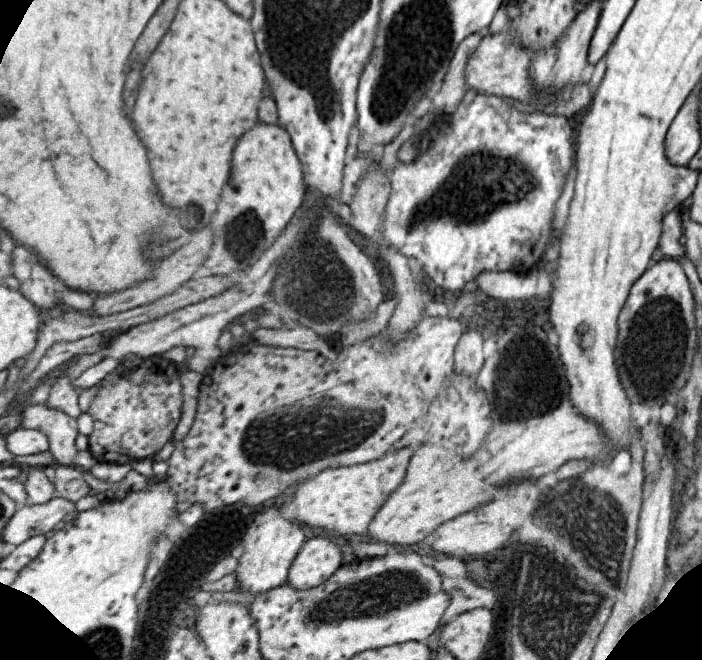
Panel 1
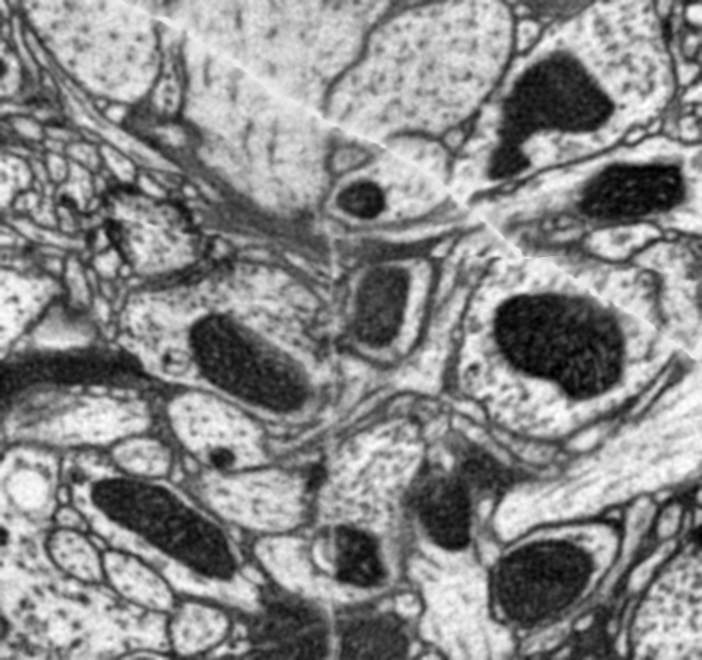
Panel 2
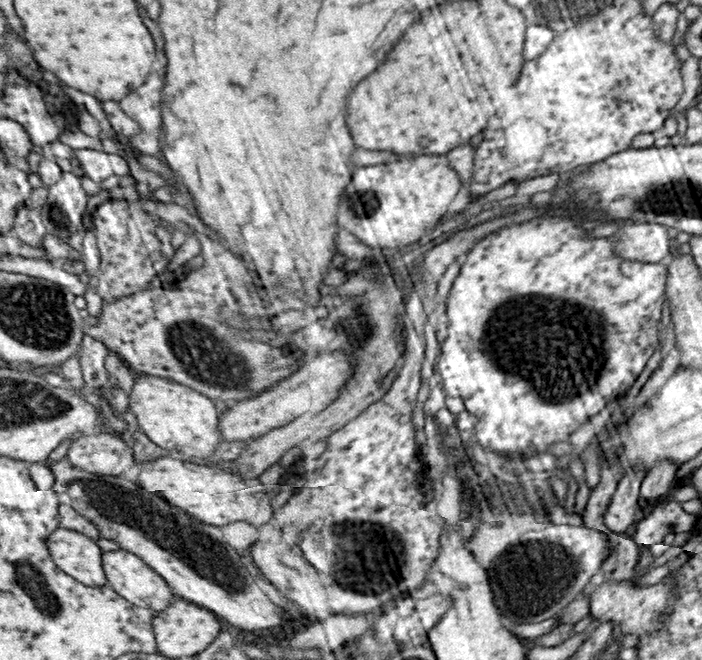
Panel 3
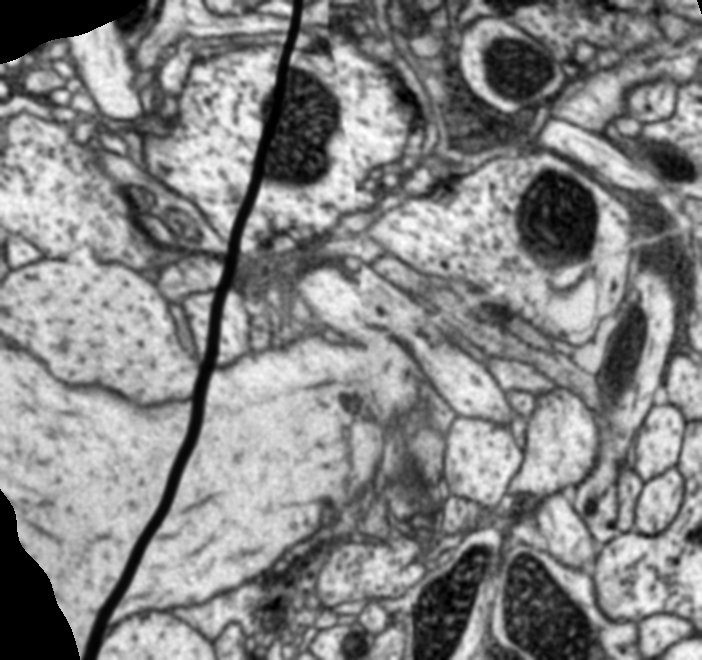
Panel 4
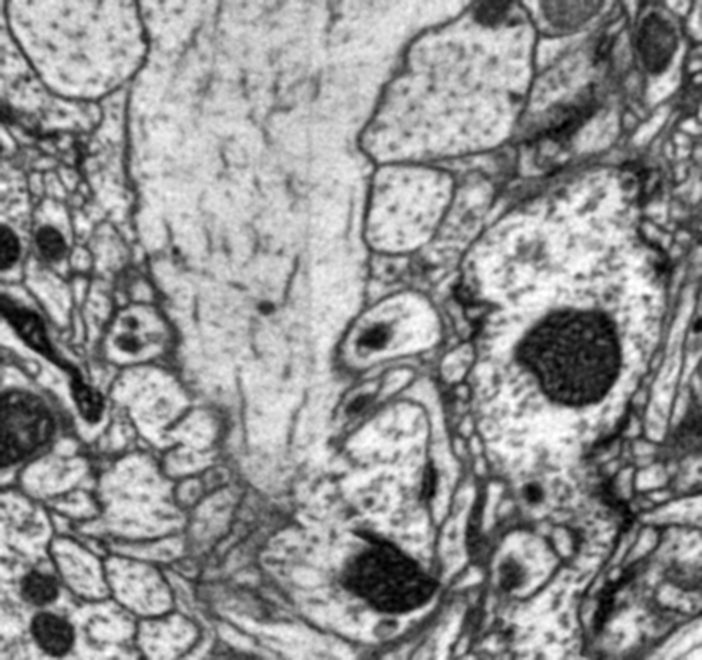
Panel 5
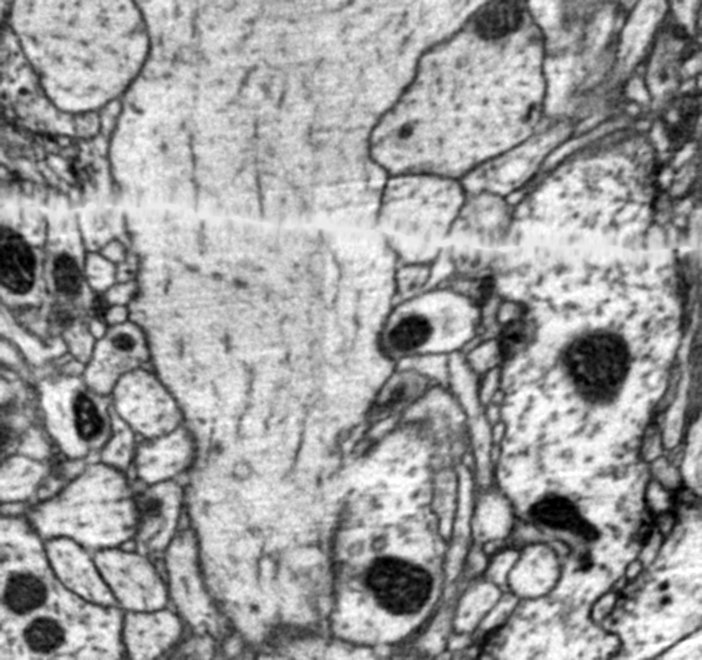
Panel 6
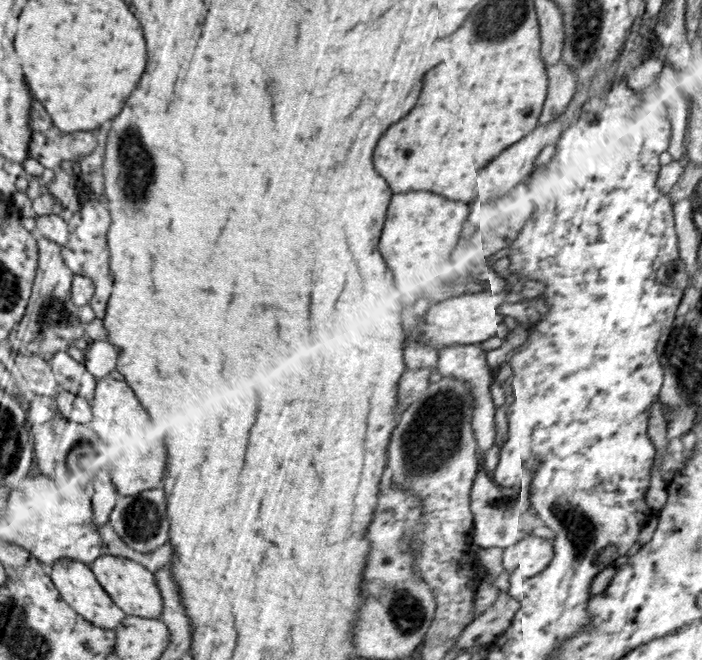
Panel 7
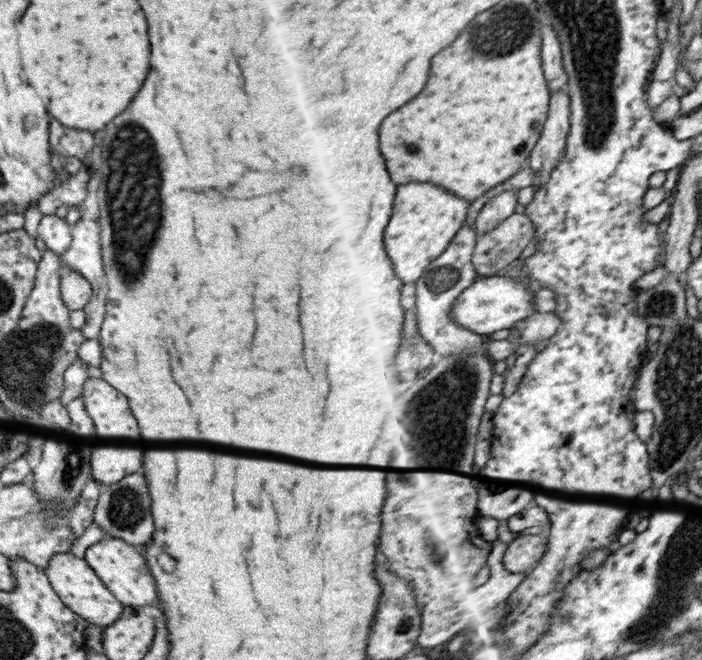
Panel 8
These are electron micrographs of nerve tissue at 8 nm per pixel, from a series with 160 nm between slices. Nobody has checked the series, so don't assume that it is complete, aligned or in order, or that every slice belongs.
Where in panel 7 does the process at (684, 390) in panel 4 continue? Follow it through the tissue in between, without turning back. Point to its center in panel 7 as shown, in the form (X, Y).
(139, 642)

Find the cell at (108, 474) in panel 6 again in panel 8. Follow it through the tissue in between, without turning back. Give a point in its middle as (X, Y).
(14, 524)

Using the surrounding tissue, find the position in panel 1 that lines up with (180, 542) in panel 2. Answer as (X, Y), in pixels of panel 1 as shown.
(391, 605)

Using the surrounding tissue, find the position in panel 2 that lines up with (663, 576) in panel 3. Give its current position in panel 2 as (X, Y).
(668, 580)

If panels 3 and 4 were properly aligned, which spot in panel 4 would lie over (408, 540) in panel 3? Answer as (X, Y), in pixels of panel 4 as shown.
(523, 198)

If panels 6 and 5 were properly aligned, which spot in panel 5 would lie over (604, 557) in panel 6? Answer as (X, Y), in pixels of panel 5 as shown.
(589, 551)

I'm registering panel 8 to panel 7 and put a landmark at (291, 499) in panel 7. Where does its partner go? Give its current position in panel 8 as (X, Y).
(289, 480)

